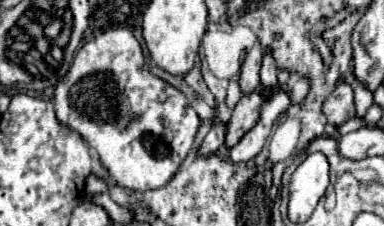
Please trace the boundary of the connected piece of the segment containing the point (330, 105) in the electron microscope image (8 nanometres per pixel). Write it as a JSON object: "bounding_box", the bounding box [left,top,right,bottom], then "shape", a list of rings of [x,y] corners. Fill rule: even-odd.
{"bounding_box":[324,82,356,126],"shape":[[[338,82],[336,90],[324,102],[324,114],[328,118],[328,124],[332,126],[342,126],[346,120],[356,116],[354,92],[350,84]]]}

